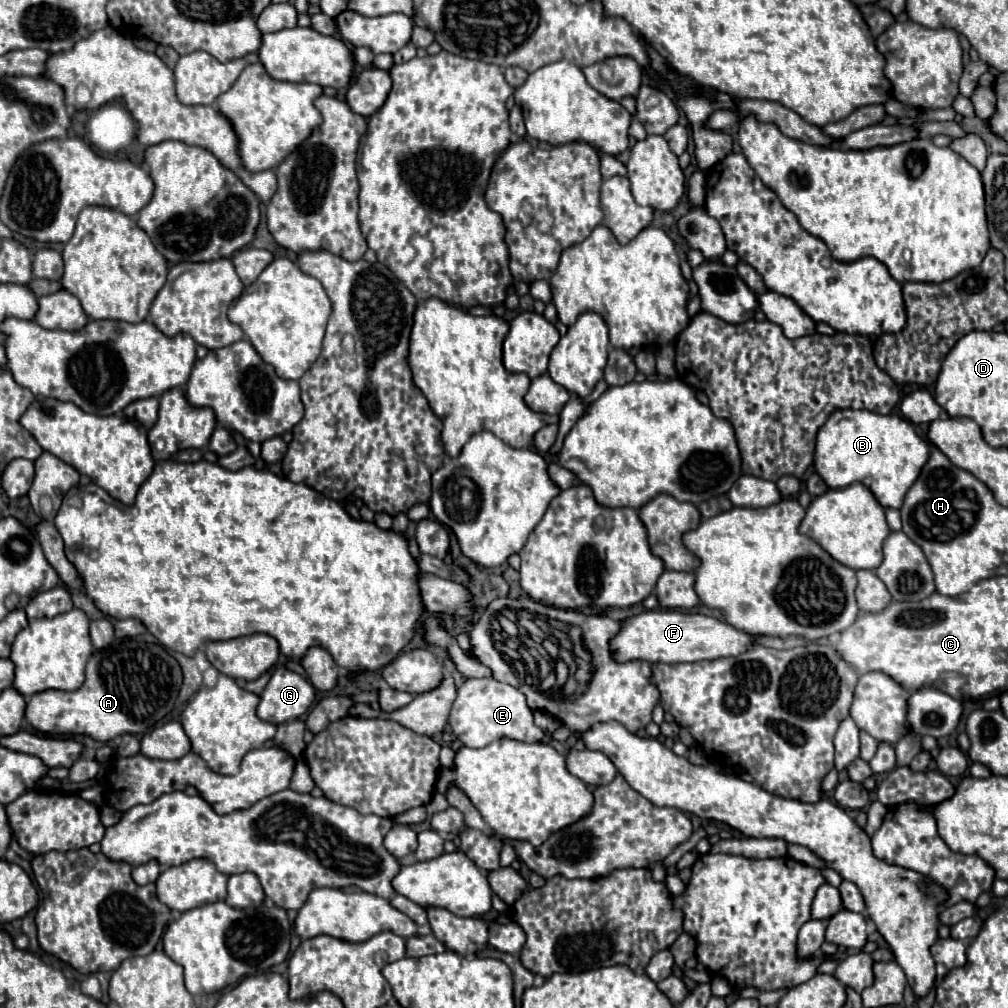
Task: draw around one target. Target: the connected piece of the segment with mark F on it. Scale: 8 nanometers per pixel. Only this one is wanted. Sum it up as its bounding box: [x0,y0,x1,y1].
[610,610,752,662]

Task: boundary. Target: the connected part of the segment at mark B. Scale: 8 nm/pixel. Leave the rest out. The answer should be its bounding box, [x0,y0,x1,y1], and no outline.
[814,410,928,508]

